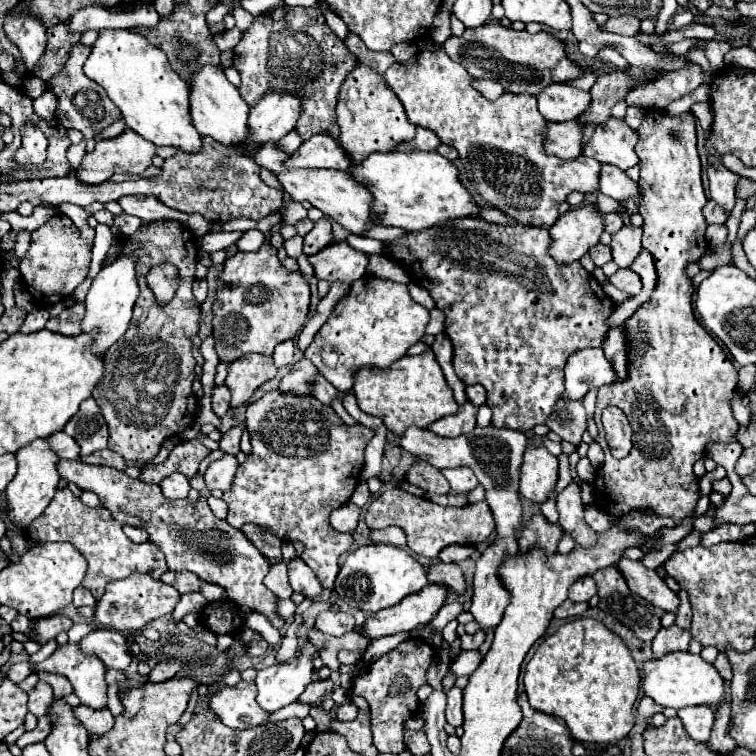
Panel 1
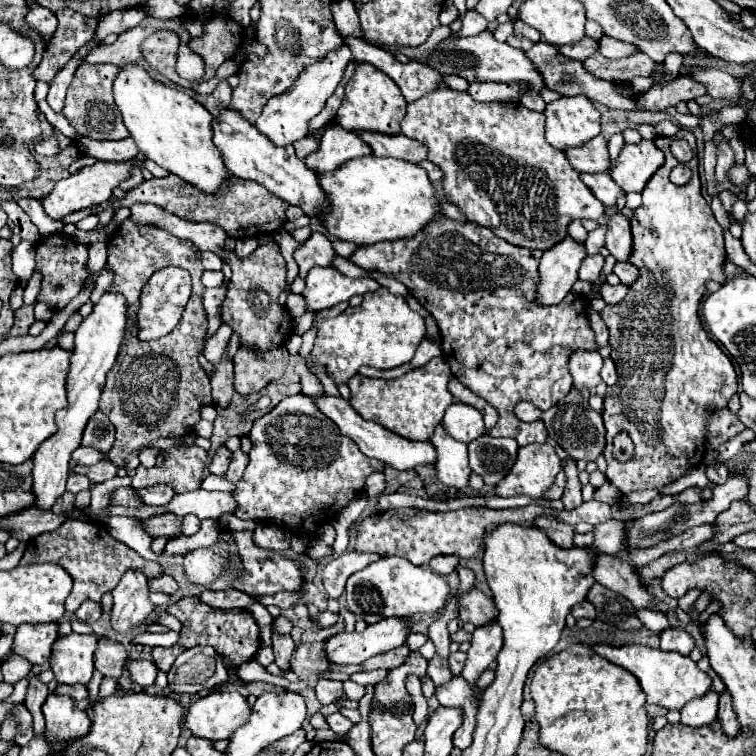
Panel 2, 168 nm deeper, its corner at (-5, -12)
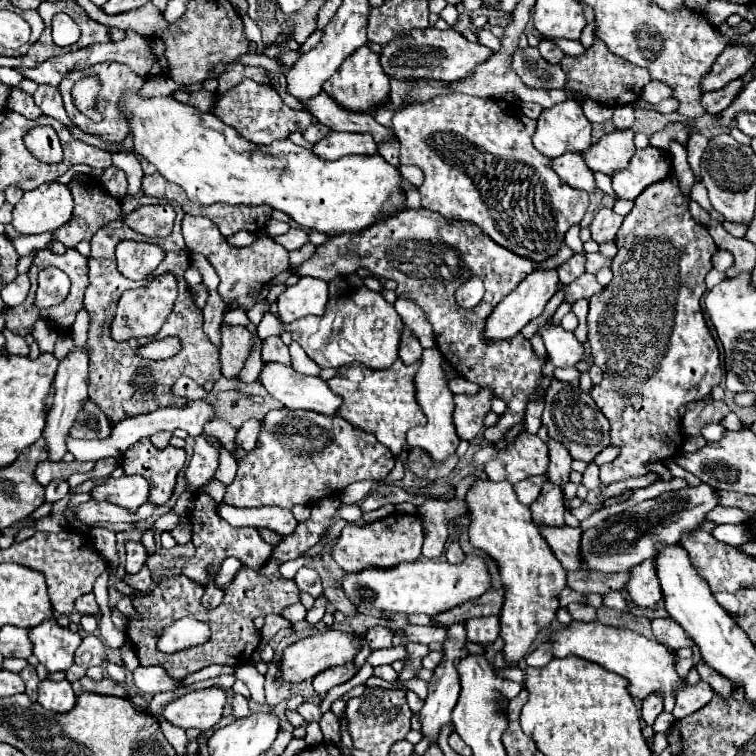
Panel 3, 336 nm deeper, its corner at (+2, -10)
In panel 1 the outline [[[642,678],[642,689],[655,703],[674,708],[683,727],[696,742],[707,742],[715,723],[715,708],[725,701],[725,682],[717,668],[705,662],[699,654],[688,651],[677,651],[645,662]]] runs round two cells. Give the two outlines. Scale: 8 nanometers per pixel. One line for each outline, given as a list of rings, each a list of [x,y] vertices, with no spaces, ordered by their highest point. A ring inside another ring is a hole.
[[[677,651],[645,662],[642,678],[642,689],[646,696],[650,696],[655,703],[674,708],[712,707],[716,708],[725,701],[725,682],[717,668],[705,662],[699,654],[688,651]]]
[[[688,707],[680,708],[678,718],[682,720],[683,727],[696,742],[707,742],[715,723],[715,708]]]

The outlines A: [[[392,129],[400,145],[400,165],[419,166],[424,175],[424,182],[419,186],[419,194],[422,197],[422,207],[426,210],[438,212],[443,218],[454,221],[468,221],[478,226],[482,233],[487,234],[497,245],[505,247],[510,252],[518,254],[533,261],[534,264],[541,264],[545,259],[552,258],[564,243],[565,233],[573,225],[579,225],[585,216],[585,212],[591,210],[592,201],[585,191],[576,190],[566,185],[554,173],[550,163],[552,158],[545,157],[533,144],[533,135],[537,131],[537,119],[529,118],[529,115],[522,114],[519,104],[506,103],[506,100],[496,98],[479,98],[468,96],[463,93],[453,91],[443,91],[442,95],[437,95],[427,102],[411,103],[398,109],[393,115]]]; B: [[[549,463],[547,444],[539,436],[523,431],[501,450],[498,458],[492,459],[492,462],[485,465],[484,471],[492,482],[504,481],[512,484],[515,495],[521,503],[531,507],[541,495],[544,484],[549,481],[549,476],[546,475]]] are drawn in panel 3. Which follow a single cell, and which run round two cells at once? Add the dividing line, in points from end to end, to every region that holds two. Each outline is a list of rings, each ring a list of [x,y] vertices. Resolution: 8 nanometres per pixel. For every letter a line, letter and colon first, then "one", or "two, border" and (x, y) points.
A: one
B: two, border (545, 474), (531, 475), (517, 481), (513, 485)

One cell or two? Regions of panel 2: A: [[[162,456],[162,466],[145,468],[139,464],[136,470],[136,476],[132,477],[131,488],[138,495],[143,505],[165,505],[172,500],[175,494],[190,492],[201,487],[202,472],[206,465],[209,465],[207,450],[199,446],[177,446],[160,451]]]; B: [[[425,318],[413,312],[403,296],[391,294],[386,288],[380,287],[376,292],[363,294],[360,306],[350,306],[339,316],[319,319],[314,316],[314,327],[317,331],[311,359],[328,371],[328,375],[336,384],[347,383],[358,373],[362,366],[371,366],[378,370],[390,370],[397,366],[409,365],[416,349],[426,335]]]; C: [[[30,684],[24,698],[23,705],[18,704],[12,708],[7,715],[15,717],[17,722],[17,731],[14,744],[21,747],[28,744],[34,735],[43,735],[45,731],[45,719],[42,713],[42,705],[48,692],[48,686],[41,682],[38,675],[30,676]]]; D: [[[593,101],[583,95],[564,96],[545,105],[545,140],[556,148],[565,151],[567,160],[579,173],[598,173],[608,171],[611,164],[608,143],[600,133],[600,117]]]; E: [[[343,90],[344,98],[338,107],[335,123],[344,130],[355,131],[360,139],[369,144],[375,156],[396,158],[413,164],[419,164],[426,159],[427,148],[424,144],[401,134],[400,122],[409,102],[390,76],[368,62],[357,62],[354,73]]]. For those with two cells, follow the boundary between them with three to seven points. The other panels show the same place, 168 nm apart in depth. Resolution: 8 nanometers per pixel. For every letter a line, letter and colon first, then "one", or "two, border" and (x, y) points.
A: two, border (135, 489), (153, 483), (162, 483), (166, 484), (175, 493)
B: one
C: two, border (22, 705), (29, 711), (32, 717), (32, 731), (35, 734)
D: two, border (600, 135), (596, 135), (582, 146), (570, 147), (565, 151)
E: two, border (355, 131), (367, 129), (370, 131), (400, 133)

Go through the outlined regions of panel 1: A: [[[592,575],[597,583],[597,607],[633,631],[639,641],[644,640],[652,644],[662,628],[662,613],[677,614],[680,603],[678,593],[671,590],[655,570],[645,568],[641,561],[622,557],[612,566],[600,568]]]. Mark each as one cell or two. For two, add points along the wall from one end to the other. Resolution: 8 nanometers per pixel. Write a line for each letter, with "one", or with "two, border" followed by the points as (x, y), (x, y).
A: two, border (616, 563), (628, 587), (662, 612)

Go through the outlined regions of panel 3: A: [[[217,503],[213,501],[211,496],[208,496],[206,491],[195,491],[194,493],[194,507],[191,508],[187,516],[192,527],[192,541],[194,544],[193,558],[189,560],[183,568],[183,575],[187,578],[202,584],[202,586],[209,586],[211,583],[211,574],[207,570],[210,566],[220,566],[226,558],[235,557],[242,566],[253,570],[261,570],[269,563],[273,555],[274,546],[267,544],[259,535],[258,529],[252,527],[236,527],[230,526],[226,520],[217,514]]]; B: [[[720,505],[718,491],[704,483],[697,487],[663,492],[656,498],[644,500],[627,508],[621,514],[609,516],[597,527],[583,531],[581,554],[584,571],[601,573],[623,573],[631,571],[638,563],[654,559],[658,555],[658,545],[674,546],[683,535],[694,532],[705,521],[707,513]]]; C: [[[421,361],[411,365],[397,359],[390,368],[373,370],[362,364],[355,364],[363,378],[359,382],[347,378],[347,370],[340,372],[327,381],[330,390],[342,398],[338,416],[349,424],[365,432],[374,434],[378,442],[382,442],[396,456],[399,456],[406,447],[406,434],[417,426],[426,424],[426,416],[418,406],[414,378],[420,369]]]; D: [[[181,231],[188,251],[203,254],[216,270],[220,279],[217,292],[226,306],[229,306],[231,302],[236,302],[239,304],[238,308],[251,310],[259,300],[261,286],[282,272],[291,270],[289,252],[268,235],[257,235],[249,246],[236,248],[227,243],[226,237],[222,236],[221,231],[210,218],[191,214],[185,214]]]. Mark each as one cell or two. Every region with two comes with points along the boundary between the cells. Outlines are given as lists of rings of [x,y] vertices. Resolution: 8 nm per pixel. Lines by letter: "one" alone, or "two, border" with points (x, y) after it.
A: one
B: one
C: one
D: one

